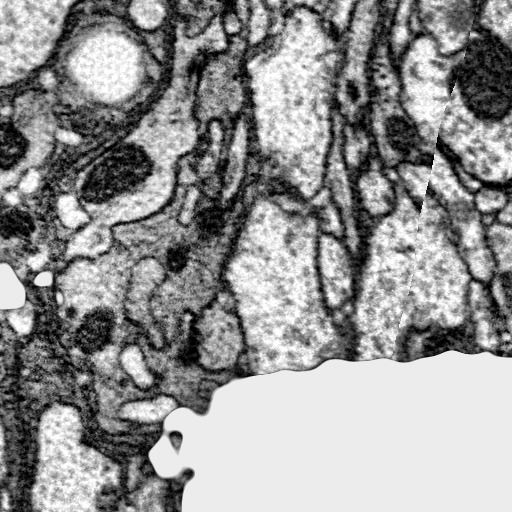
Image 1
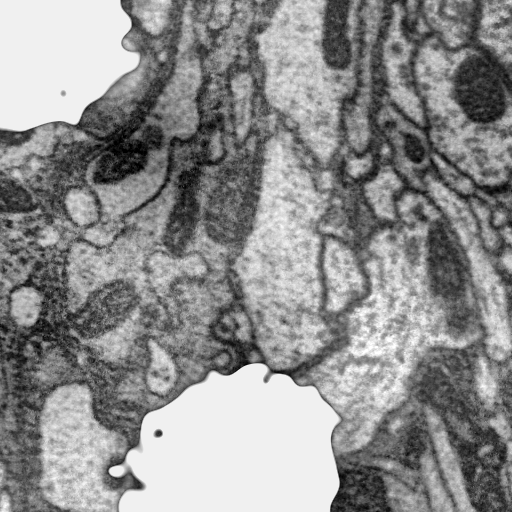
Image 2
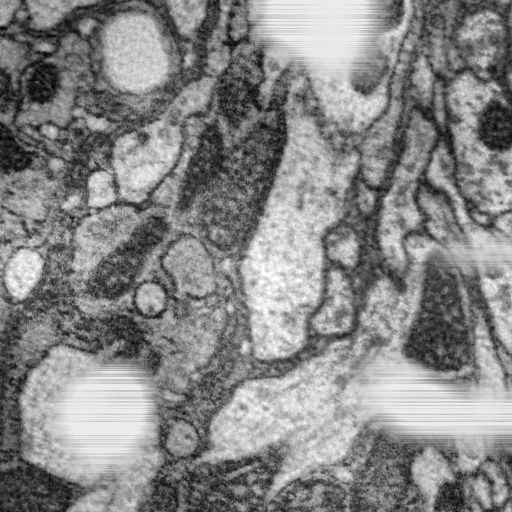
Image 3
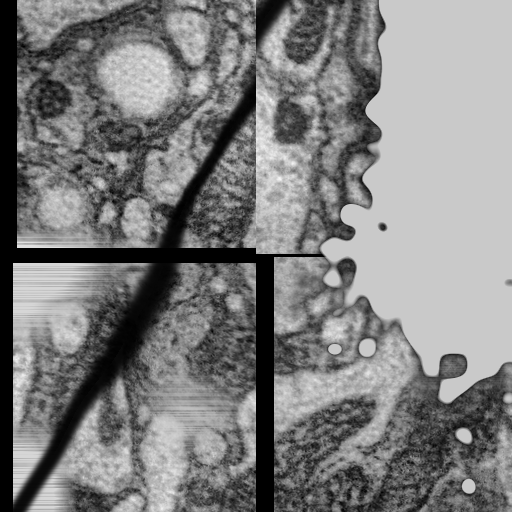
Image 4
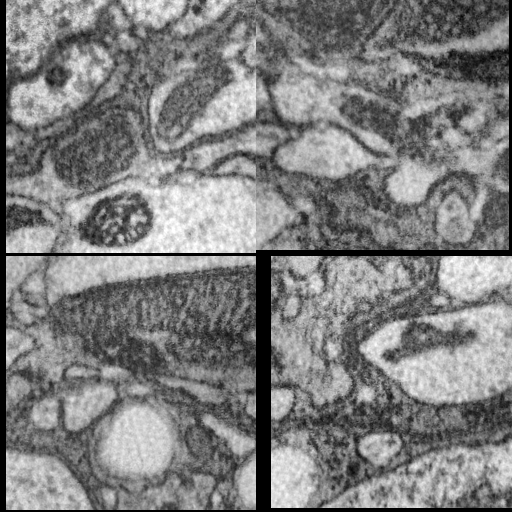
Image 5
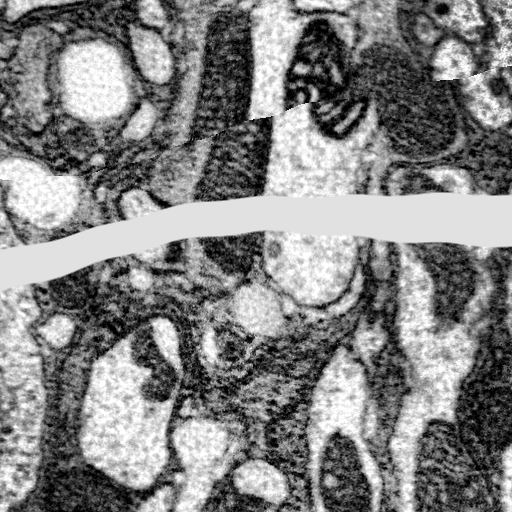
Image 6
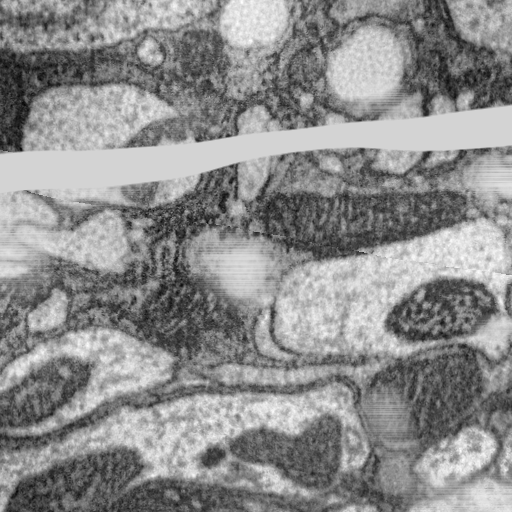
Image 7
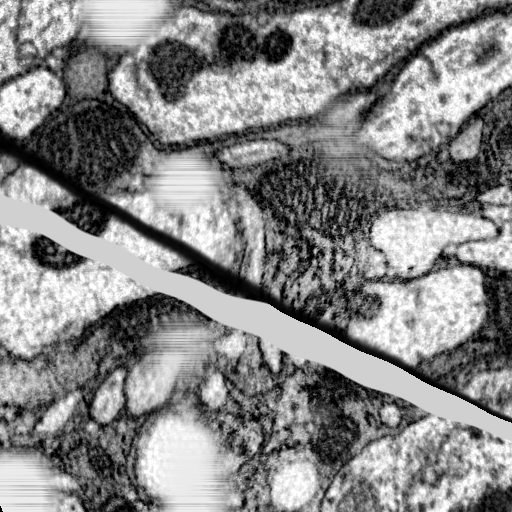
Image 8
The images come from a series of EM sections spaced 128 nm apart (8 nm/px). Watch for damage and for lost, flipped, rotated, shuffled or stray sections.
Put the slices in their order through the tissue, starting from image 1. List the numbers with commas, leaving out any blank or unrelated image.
1, 2, 3, 4, 5, 6, 7, 8

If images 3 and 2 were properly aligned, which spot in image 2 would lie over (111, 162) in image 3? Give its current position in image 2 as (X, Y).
(100, 182)

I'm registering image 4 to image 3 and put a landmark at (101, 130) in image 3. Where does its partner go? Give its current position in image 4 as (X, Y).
(113, 150)

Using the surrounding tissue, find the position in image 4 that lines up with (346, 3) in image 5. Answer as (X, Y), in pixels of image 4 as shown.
(479, 410)

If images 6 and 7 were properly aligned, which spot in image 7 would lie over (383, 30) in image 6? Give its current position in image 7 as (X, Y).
(491, 363)

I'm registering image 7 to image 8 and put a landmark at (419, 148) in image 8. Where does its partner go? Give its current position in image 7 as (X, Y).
(87, 335)

